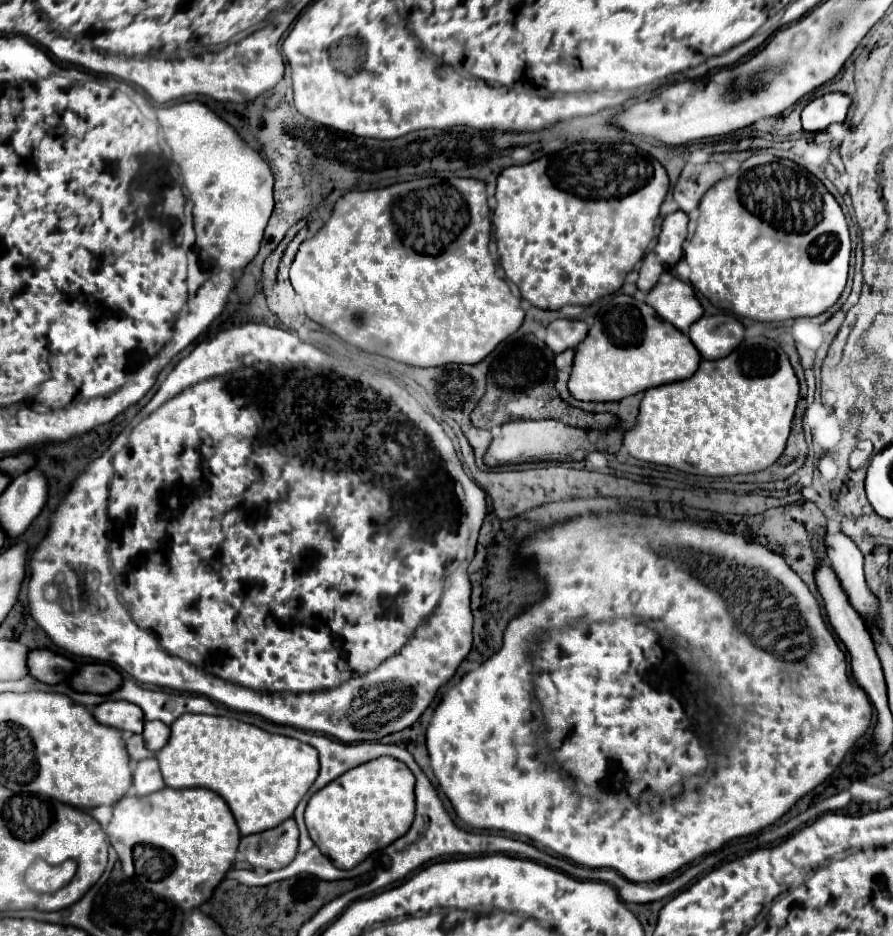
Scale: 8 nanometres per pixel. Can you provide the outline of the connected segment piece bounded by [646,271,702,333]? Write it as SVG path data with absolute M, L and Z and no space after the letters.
M669 271L661 275L658 285L646 295L646 303L682 333L686 333L688 327L702 317L702 305L694 289L673 277Z

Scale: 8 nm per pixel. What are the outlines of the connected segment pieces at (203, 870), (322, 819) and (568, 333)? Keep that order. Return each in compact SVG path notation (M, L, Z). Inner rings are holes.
M170 789L148 797L122 797L106 827L128 877L156 895L176 903L182 911L200 907L234 863L240 831L226 801L210 789Z
M378 757L358 767L352 767L310 797L304 819L310 839L320 849L320 853L324 853L336 867L352 869L362 863L370 853L384 849L388 843L396 841L410 829L414 821L414 775L402 761L394 757Z
M556 319L546 327L546 345L554 353L562 353L564 349L574 349L588 333L588 325L584 321Z

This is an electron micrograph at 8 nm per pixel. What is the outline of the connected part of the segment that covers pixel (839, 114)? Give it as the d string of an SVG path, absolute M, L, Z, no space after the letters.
M828 93L810 101L802 111L804 131L822 131L832 123L842 123L850 107L850 97L842 93Z

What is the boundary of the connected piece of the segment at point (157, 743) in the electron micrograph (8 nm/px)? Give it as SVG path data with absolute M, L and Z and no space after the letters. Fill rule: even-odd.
M146 721L142 737L144 737L146 749L156 753L156 751L160 751L166 745L166 741L170 737L170 727L164 725L162 721Z

